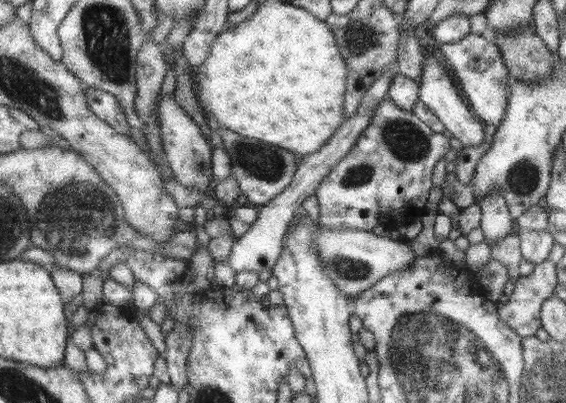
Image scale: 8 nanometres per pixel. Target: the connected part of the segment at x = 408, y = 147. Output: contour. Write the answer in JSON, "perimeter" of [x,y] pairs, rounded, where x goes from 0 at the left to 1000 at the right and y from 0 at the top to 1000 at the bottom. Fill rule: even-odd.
{"perimeter":[[[682,238],[682,243],[677,243],[668,263],[664,263],[661,283],[657,283],[657,293],[654,293],[654,308],[640,323],[640,333],[633,333],[633,347],[625,352],[622,367],[594,402],[590,414],[583,417],[576,437],[569,439],[558,471],[555,471],[553,481],[558,486],[562,504],[564,556],[569,558],[569,563],[576,563],[576,568],[629,568],[654,573],[655,566],[668,561],[668,556],[677,558],[693,543],[710,546],[717,533],[746,521],[749,506],[753,506],[753,491],[756,491],[760,464],[763,462],[763,417],[770,407],[770,400],[777,397],[777,392],[792,377],[795,367],[792,347],[793,342],[783,337],[781,330],[763,328],[763,318],[751,303],[746,303],[737,288],[731,288],[731,280],[708,273],[703,263],[698,263],[687,248],[686,238]]]}

